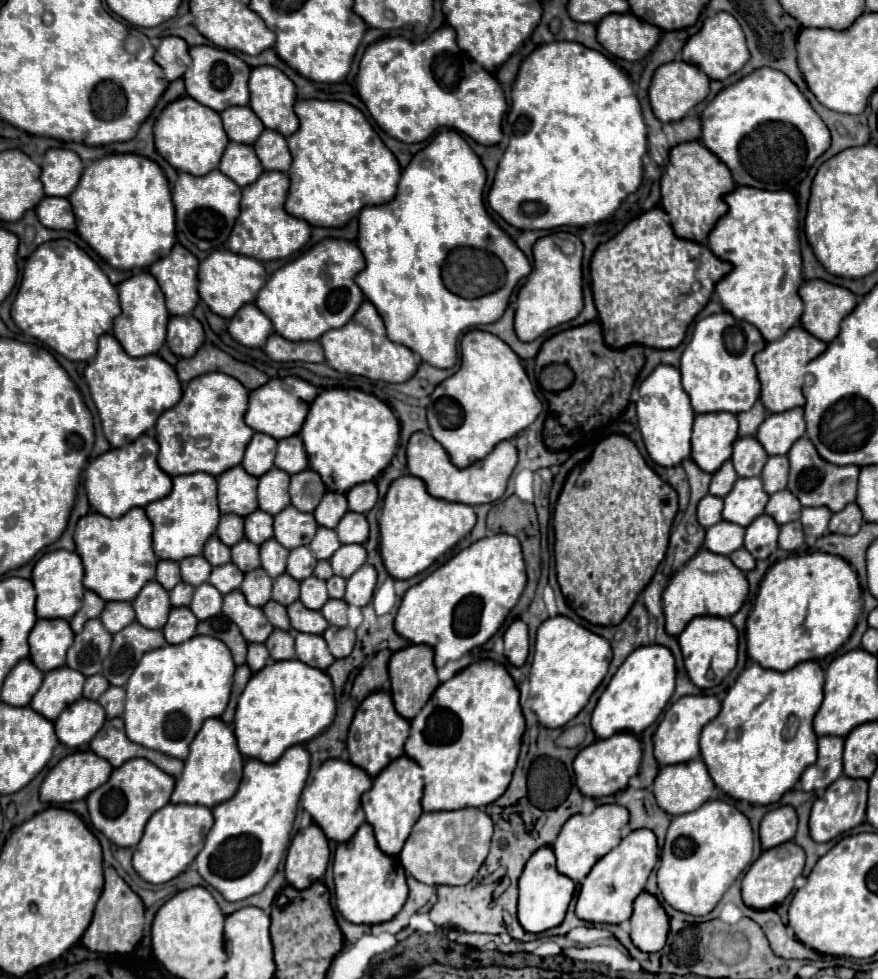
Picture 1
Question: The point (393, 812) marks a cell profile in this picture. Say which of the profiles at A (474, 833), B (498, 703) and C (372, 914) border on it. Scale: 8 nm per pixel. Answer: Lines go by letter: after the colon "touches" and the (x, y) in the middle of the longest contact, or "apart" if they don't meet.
A: touches (409, 833)
B: touches (422, 777)
C: touches (377, 841)

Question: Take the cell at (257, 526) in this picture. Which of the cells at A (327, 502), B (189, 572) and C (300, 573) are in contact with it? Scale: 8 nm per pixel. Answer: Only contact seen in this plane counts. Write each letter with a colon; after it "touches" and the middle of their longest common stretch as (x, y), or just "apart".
A: apart
B: apart
C: apart

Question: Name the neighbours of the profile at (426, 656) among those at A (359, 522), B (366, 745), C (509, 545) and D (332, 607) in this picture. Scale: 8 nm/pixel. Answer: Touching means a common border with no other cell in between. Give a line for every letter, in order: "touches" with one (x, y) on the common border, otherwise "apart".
A: apart
B: touches (395, 707)
C: touches (429, 646)
D: apart

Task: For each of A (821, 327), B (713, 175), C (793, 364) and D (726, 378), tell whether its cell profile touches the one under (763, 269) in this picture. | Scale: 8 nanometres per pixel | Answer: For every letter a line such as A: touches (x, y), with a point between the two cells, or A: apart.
A: touches (801, 300)
B: touches (727, 208)
C: touches (784, 334)
D: touches (747, 322)

